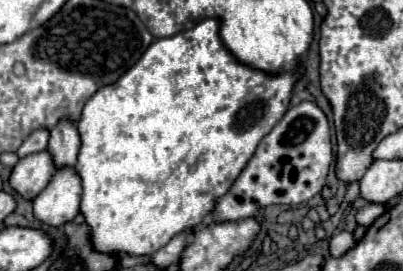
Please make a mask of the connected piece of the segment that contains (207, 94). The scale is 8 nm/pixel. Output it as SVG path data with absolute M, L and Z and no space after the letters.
M204 19L200 23L196 23L192 29L188 31L180 31L172 37L164 37L164 39L156 39L140 57L140 61L128 69L116 83L102 87L86 105L82 111L82 117L78 121L78 131L82 137L82 147L78 153L78 163L76 163L76 171L80 173L82 179L82 205L80 211L86 217L86 223L92 229L92 245L96 245L96 249L100 249L102 253L128 253L128 255L152 255L156 253L160 247L164 247L176 233L184 231L184 229L192 229L196 227L212 209L214 199L224 195L232 181L240 175L240 171L246 167L246 163L250 161L252 153L256 151L260 139L284 117L284 113L288 111L290 99L292 99L292 91L294 85L298 81L302 81L304 77L304 65L292 69L292 71L278 71L278 73L266 73L260 69L254 69L250 65L240 63L222 43L220 39L220 21L218 19Z

